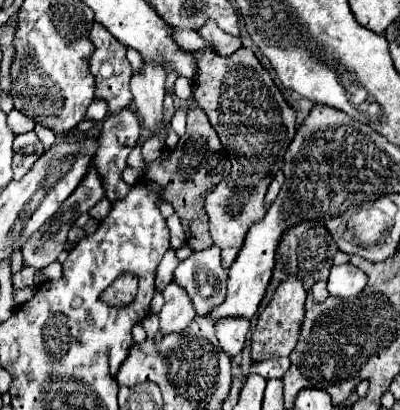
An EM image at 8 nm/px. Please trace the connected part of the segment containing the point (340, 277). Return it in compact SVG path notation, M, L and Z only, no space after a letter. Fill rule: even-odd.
M352 263L334 265L328 277L328 293L338 299L356 297L366 287L366 275Z

